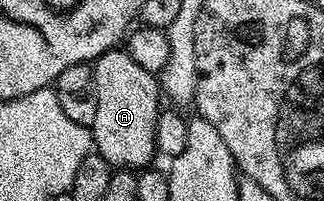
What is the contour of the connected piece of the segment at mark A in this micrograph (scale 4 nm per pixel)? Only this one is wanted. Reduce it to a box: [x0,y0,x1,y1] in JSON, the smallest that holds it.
[92,48,160,171]

